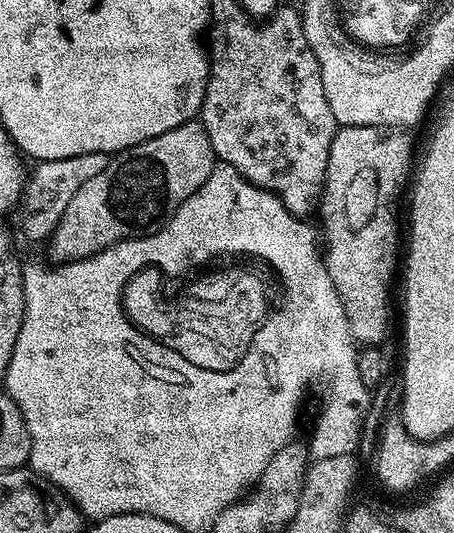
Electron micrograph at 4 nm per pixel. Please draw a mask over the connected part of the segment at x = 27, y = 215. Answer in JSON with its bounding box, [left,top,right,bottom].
[16,153,107,242]

